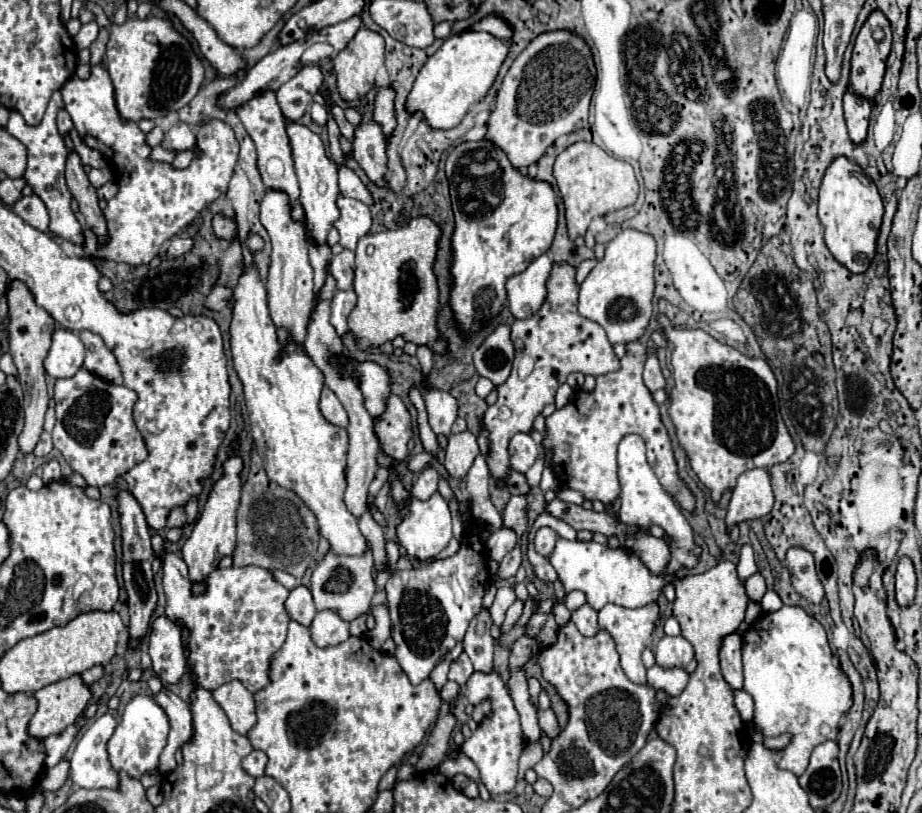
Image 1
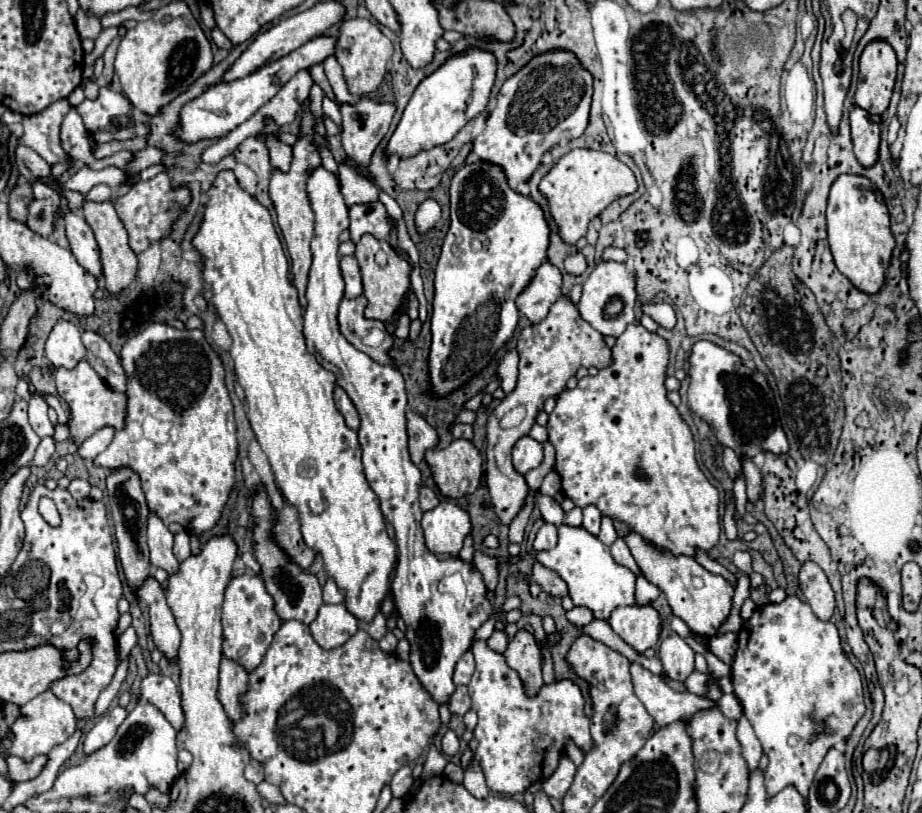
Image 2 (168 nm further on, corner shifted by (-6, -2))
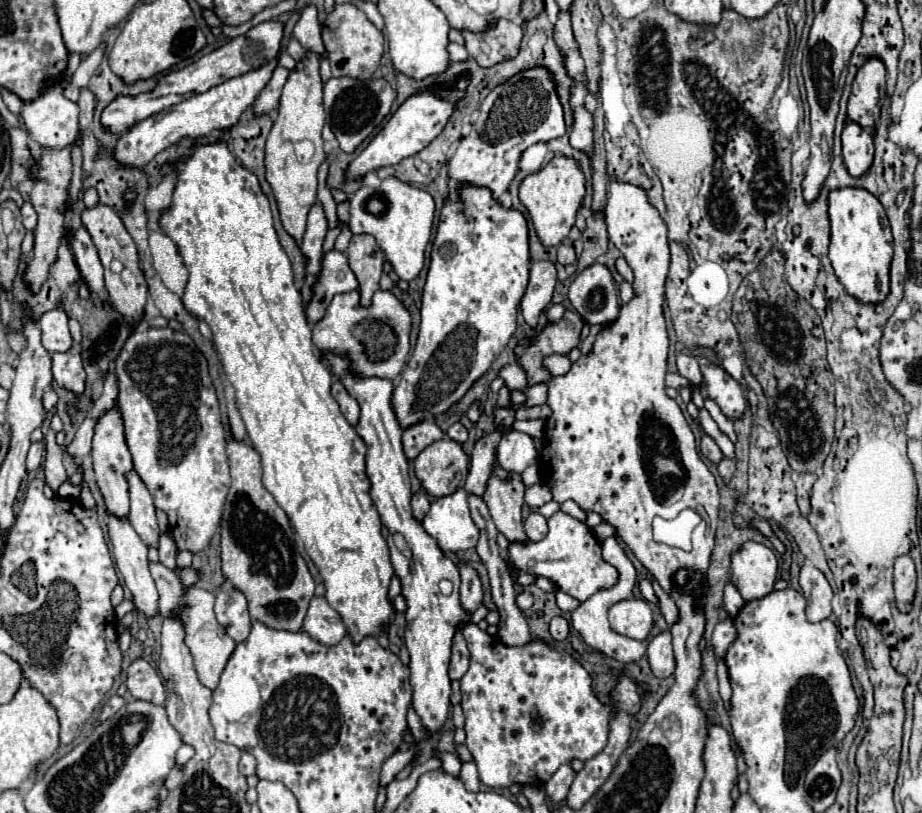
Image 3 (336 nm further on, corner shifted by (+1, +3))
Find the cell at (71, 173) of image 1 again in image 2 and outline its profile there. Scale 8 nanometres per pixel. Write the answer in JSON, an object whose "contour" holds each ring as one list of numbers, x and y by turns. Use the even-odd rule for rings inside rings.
{"contour":[[84,202,84,218,90,224,94,238,100,246,100,256,102,256,102,270,104,270,104,282,106,282,106,290,110,294,116,294,124,288,128,288,138,272,138,258,134,254,134,250,128,244,128,232,124,228,124,224,120,222,114,204,112,202]]}

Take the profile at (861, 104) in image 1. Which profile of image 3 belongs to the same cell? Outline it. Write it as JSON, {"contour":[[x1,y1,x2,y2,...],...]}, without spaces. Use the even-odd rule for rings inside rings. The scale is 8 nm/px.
{"contour":[[853,121,843,129,843,159,853,177,863,175,873,163,873,137]]}

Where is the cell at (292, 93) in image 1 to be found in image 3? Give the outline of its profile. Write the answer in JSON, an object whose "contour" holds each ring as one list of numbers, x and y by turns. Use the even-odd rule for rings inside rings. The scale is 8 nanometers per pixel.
{"contour":[[277,67,273,71,271,81,267,83,267,87,261,91,261,95,257,97,257,101,251,107,251,111,257,117,261,117,261,115,273,115,277,111,277,101,281,99,281,89,283,89,287,77,289,77,289,71,285,67]]}

